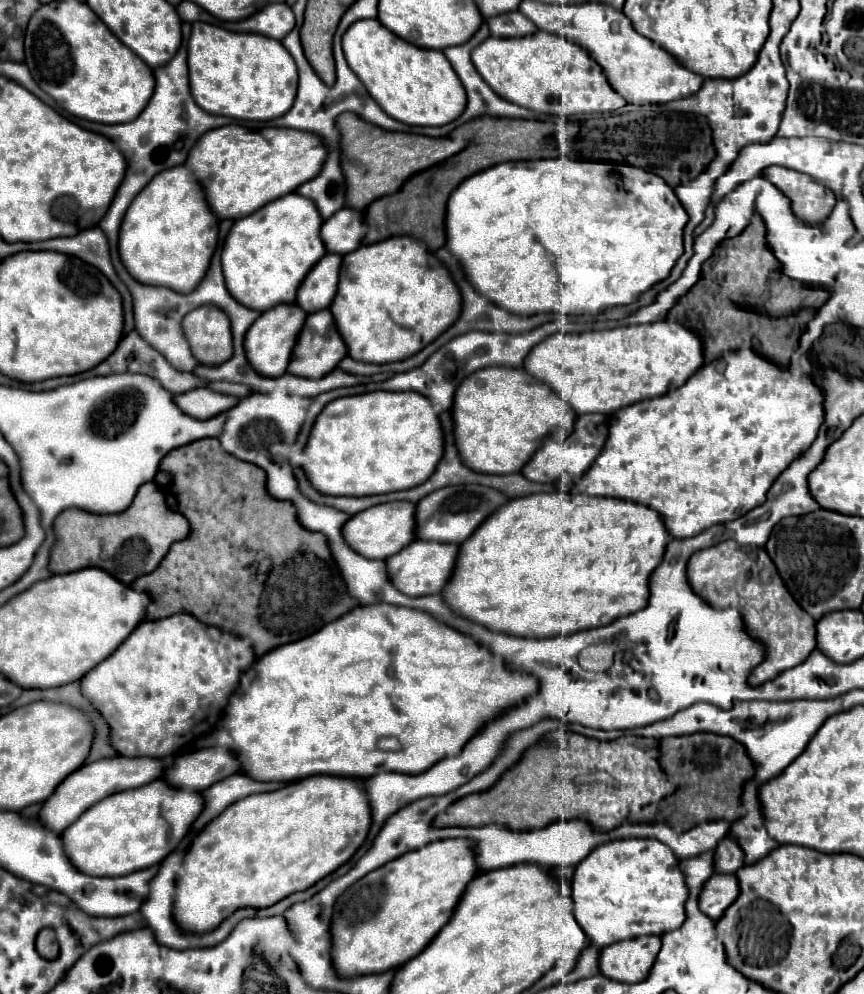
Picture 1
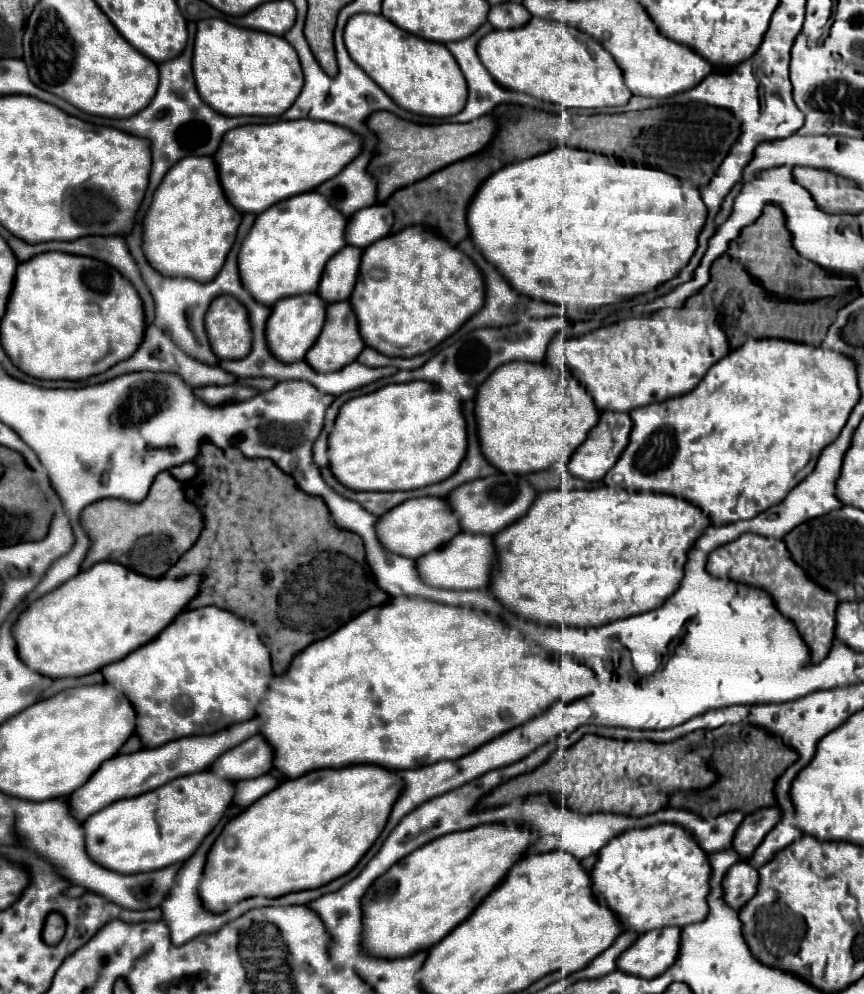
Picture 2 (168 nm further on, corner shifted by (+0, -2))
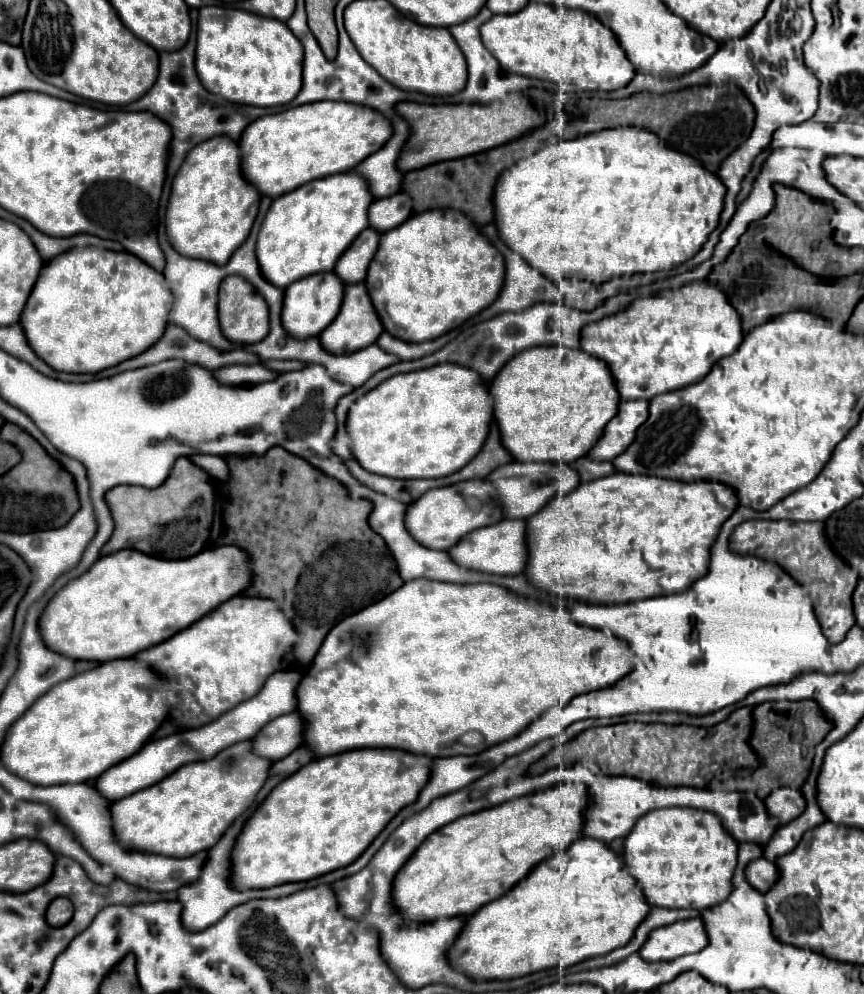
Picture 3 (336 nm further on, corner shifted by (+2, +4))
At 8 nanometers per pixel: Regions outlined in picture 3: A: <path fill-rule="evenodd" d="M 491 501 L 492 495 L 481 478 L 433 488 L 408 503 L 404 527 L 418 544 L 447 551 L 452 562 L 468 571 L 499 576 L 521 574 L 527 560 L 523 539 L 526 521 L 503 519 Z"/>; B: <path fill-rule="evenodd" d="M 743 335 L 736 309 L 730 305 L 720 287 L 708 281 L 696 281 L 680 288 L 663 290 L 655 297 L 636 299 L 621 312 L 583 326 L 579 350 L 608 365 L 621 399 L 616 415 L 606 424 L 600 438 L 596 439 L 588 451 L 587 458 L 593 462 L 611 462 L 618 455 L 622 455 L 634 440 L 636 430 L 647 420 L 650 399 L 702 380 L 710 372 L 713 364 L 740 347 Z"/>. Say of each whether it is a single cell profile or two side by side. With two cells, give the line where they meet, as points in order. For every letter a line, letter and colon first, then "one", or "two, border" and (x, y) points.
A: two, border (502, 519), (489, 525), (472, 529), (446, 550)
B: two, border (621, 400), (635, 399), (649, 400)

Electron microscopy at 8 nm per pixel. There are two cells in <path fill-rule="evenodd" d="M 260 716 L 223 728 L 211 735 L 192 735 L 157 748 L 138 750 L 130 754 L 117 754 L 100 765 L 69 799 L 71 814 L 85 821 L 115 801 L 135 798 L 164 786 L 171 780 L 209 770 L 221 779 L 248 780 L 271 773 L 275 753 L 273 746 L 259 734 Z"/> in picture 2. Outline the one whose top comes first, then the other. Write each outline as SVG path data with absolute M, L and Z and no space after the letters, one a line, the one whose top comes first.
M260 716L239 722L223 728L211 735L192 735L157 748L138 750L130 754L117 754L100 765L96 772L89 776L80 788L76 789L69 799L71 814L80 821L85 821L92 814L96 814L115 801L125 798L135 798L151 790L164 786L171 780L209 770L218 757L224 752L238 746L248 738L259 733L261 727Z
M258 733L224 752L209 771L218 778L239 782L271 773L274 757L273 746Z

